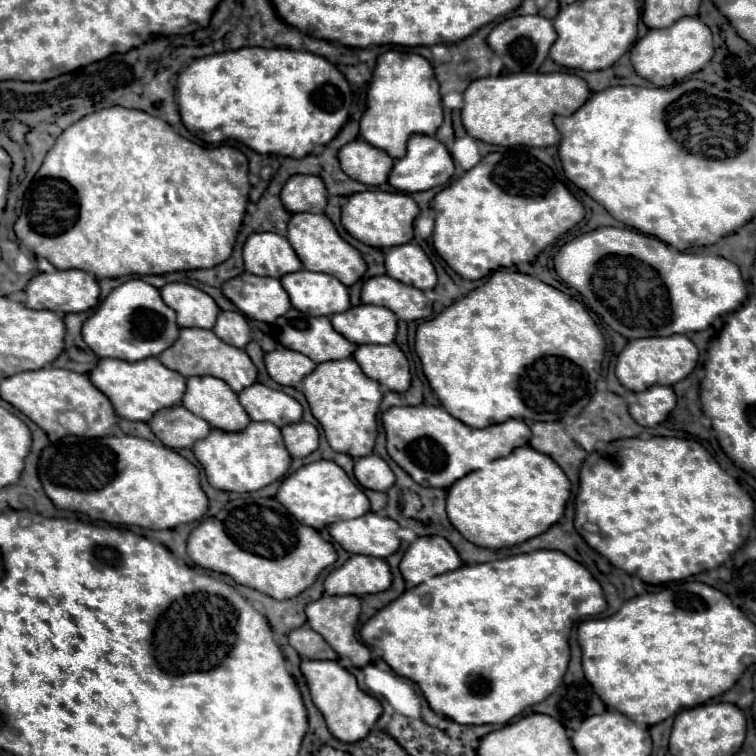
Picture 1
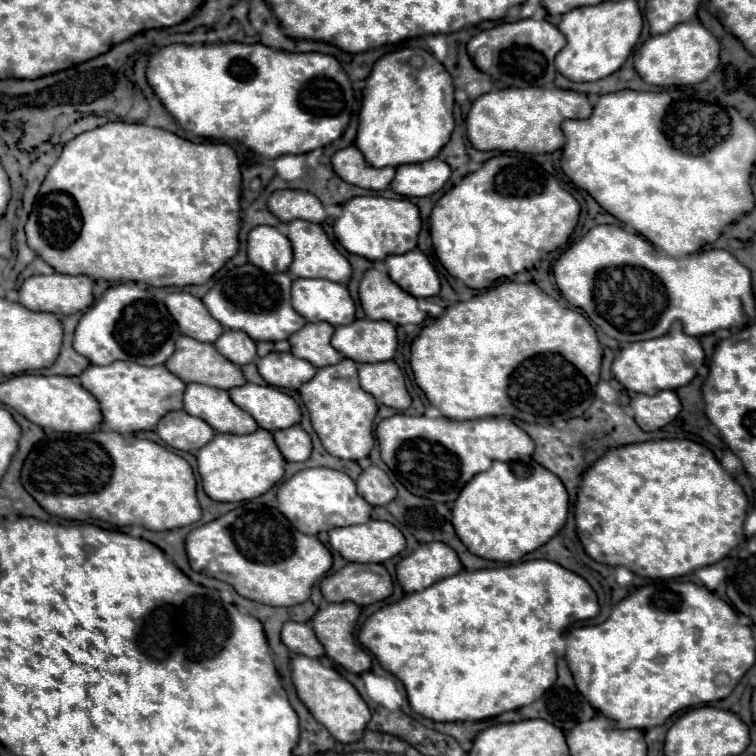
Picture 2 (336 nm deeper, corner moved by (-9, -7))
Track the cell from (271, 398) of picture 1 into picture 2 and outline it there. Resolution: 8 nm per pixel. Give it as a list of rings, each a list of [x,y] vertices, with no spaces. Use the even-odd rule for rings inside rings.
[[[246,382],[240,388],[228,390],[232,402],[246,410],[260,428],[276,432],[280,428],[290,428],[300,422],[300,406],[292,396],[280,392],[274,386],[258,386]]]

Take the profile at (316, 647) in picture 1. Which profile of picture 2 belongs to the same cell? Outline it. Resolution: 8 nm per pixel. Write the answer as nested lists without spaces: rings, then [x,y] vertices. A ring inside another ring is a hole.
[[[286,622],[282,628],[282,642],[292,654],[302,654],[308,658],[324,656],[324,646],[316,640],[316,634],[310,624]]]

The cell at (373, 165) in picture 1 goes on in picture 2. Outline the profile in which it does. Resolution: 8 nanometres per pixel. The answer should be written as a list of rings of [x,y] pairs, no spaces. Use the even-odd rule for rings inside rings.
[[[348,146],[344,150],[338,150],[332,156],[332,166],[334,172],[360,188],[368,190],[386,190],[392,182],[392,176],[396,174],[394,168],[372,168],[364,156],[360,156],[360,150],[356,146]]]

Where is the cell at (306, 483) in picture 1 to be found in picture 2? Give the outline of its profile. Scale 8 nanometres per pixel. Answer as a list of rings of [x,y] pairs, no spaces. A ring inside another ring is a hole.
[[[306,468],[286,480],[278,488],[278,510],[304,534],[318,534],[336,526],[366,524],[374,512],[374,508],[358,496],[356,484],[350,476],[330,468]]]

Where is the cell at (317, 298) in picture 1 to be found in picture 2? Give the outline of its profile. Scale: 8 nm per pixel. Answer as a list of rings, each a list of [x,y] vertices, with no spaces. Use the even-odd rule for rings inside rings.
[[[304,280],[292,282],[292,306],[308,322],[328,322],[332,326],[352,324],[354,300],[346,286],[330,280]]]

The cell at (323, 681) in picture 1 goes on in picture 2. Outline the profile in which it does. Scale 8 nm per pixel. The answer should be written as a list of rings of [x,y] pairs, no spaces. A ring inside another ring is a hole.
[[[294,656],[292,658],[292,680],[298,690],[298,698],[306,704],[312,716],[328,728],[328,732],[336,740],[350,744],[362,738],[366,724],[370,722],[370,710],[366,702],[360,698],[358,690],[334,666],[328,666],[322,660],[308,658],[308,656]]]

